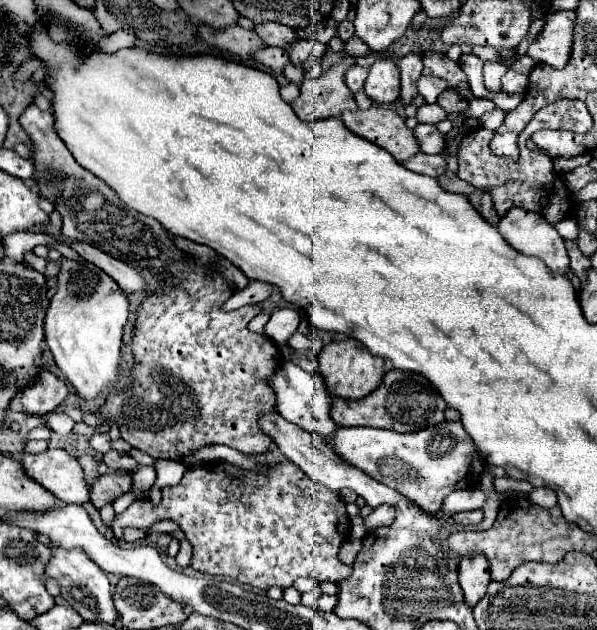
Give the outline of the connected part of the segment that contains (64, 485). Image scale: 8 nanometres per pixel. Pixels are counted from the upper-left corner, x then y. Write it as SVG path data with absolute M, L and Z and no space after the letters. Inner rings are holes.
M48 448L42 454L26 454L22 466L30 478L66 504L84 504L90 500L82 466L66 450Z

